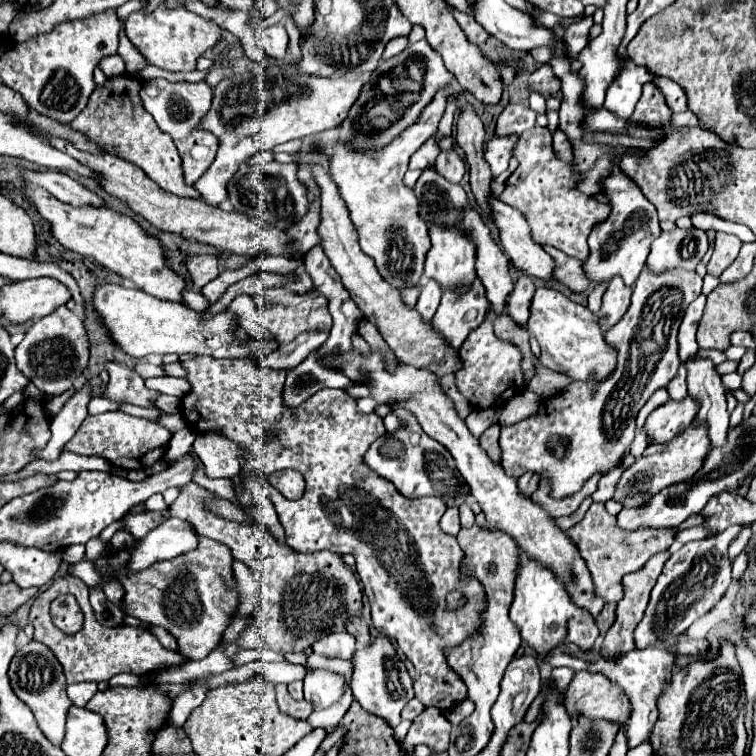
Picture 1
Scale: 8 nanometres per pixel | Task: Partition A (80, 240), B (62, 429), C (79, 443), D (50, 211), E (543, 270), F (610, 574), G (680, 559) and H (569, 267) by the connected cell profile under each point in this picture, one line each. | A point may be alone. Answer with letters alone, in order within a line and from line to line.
A D
B
C
E
F
G
H

